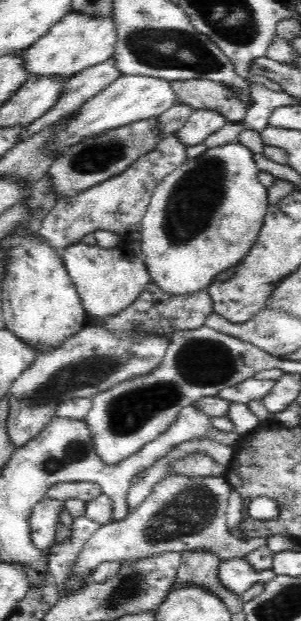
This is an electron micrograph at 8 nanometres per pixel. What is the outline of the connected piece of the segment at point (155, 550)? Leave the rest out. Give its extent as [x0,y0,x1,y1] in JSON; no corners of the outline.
[69,474,267,593]

